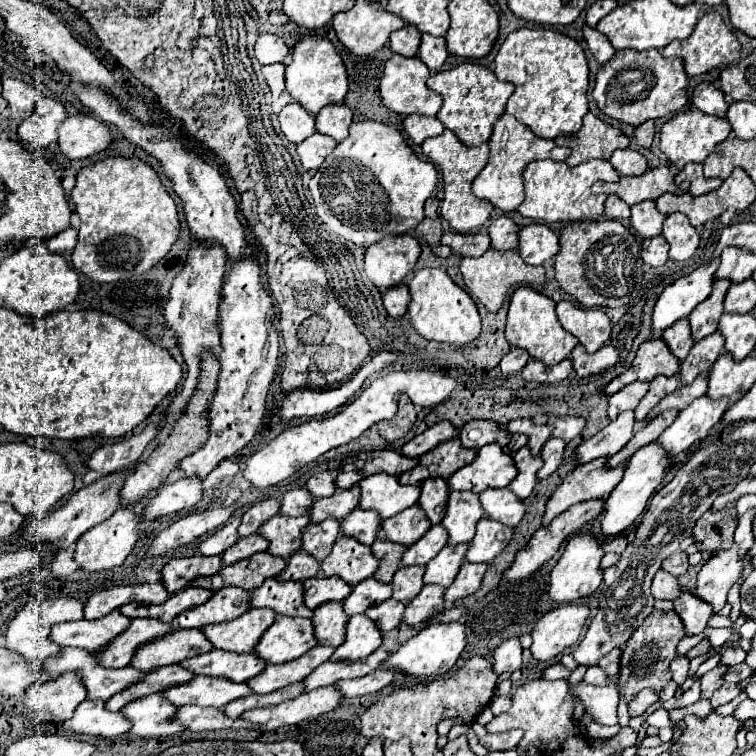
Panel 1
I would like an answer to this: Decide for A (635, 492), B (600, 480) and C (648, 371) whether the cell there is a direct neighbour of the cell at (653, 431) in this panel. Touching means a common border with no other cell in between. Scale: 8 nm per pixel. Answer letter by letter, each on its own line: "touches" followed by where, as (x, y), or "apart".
A: touches (640, 448)
B: touches (614, 466)
C: apart

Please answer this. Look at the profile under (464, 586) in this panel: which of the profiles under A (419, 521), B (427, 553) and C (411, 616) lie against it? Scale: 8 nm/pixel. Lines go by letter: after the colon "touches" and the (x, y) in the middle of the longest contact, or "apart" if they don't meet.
A: apart
B: apart
C: touches (444, 597)

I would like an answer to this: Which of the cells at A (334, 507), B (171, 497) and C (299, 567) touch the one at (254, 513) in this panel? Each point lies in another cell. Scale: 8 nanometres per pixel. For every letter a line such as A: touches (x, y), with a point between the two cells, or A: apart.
A: apart
B: apart
C: apart

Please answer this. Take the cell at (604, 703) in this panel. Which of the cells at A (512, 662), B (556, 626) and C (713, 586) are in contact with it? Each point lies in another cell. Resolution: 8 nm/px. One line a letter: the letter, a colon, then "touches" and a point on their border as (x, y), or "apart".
A: apart
B: apart
C: apart

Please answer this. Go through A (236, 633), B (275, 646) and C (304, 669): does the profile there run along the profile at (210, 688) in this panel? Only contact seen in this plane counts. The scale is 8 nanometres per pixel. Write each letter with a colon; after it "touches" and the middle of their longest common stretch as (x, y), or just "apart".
A: apart
B: apart
C: touches (249, 687)

